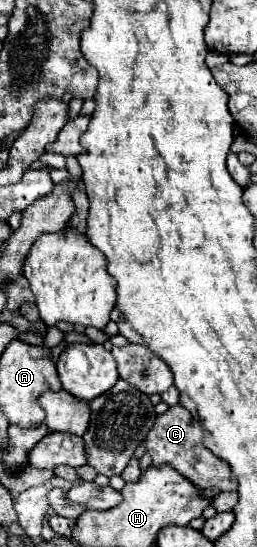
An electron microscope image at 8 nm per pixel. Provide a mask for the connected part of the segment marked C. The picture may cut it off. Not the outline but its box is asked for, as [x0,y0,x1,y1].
[145,404,237,492]

